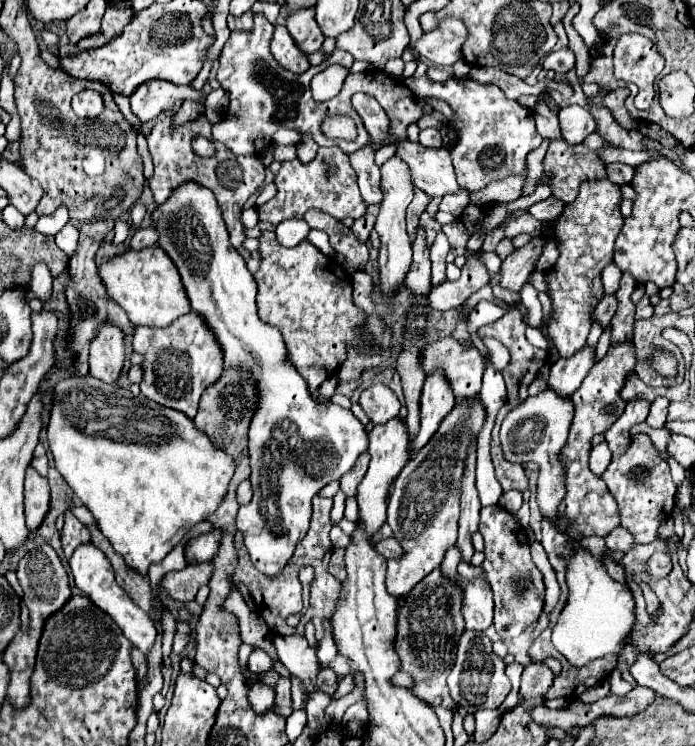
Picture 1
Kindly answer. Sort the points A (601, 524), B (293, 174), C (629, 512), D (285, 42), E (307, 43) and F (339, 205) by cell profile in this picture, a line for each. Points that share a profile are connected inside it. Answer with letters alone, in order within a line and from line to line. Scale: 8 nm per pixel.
A
B F
C
D
E

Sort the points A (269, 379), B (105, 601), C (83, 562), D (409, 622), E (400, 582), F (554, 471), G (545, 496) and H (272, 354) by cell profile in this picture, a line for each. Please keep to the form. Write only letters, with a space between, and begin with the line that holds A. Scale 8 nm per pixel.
A H
B C
D
E
F G

